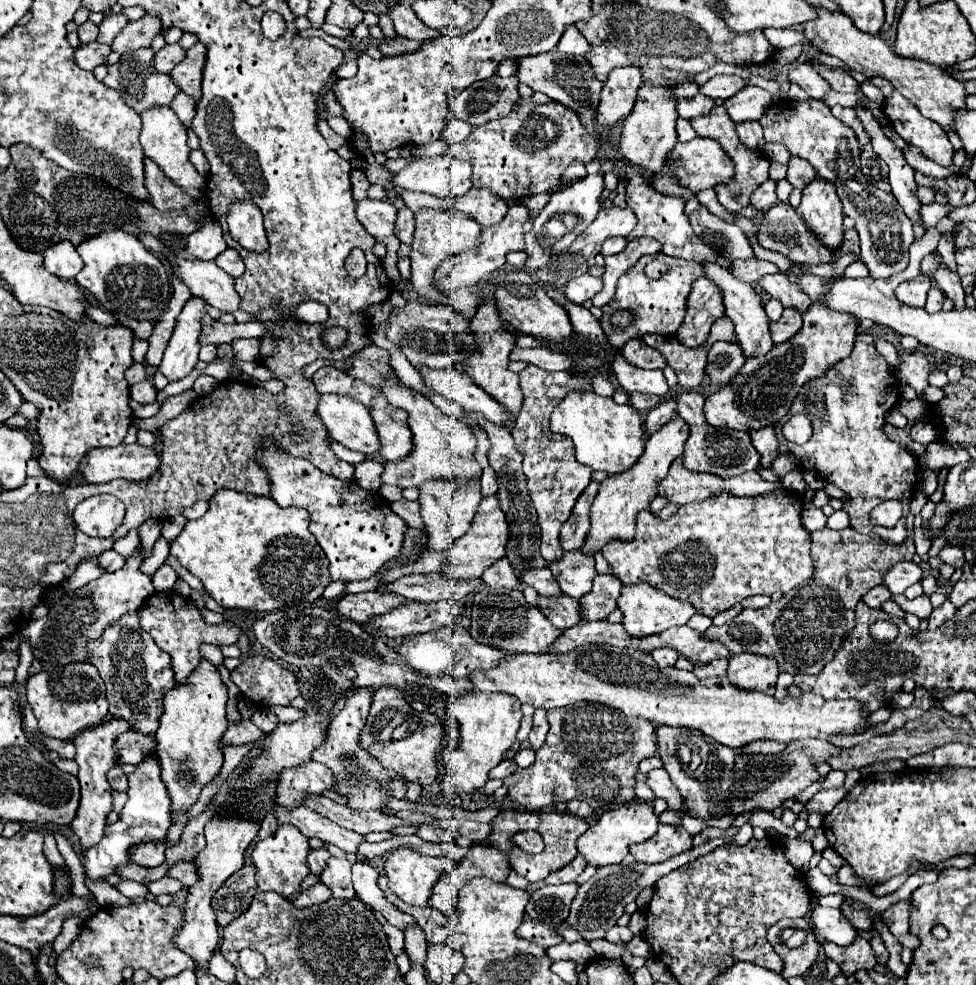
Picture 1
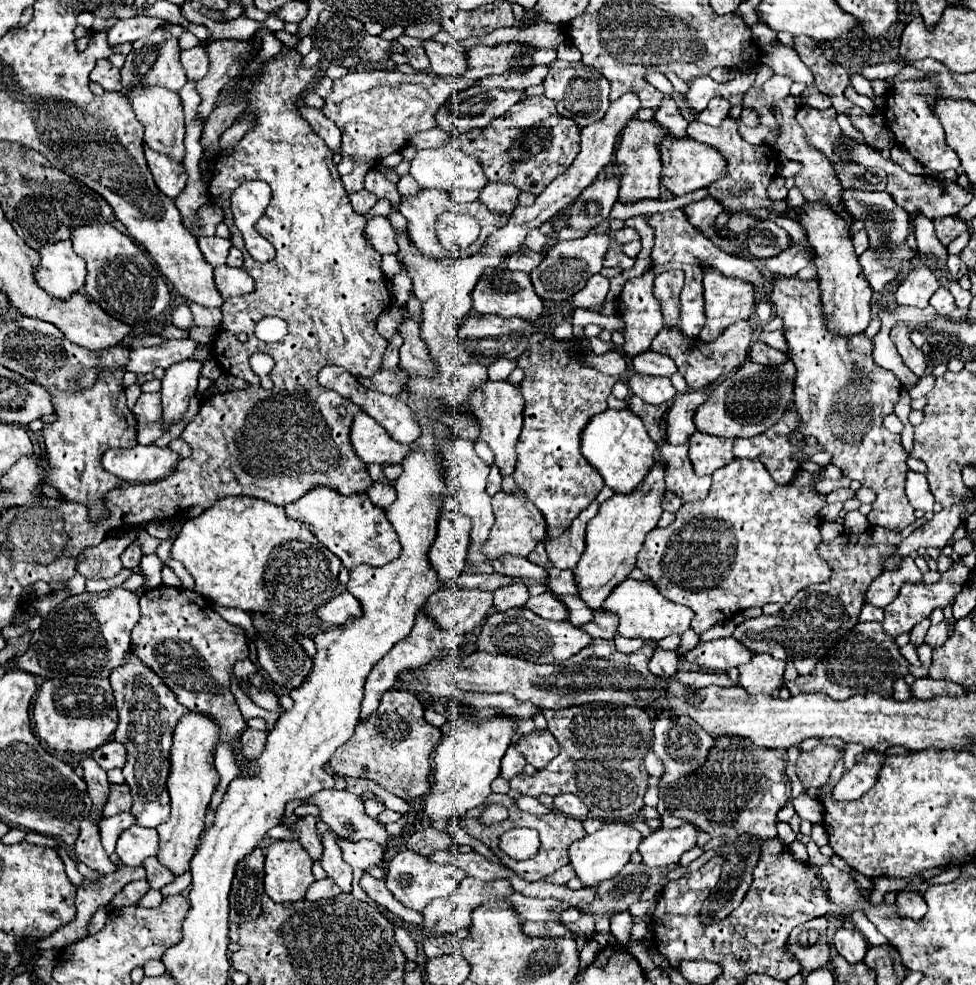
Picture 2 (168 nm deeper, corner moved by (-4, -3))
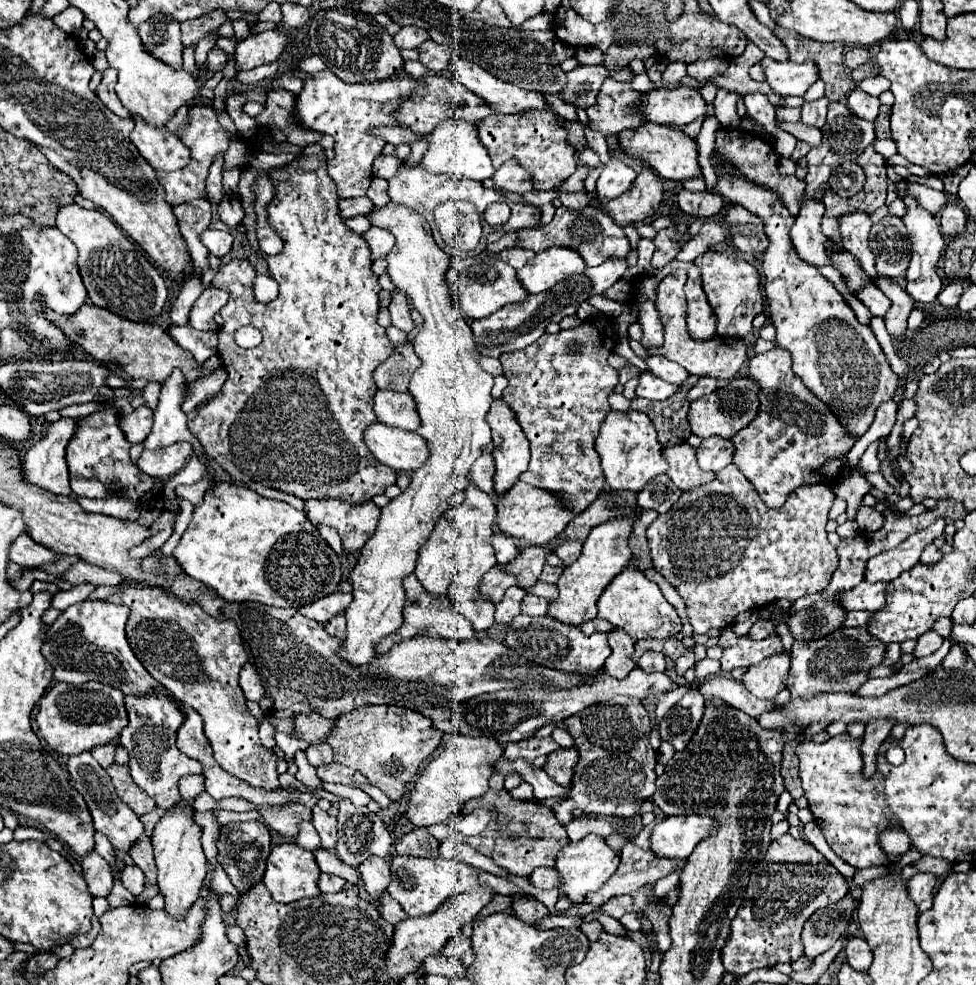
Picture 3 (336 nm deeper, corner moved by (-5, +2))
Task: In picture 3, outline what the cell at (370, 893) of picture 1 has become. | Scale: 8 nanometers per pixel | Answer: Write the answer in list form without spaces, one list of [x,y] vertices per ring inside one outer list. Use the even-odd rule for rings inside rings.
[[[463,933],[451,937],[451,939],[445,943],[445,947],[443,947],[441,953],[443,953],[443,955],[449,955],[449,957],[461,959],[465,967],[469,967],[471,961],[475,959],[475,957],[473,957],[473,949],[471,949],[471,939],[465,937]]]

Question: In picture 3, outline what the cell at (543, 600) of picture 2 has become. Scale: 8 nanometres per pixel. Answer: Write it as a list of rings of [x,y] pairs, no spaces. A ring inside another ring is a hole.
[[[527,593],[525,599],[521,601],[521,613],[525,615],[547,615],[547,609],[549,609],[549,601],[533,593]]]

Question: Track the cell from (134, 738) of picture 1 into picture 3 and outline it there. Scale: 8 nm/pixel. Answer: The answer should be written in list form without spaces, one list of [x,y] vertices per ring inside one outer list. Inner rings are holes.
[[[109,743],[109,745],[95,747],[95,749],[91,751],[91,755],[99,761],[99,765],[101,765],[103,769],[107,769],[107,767],[113,765],[113,761],[115,761],[115,749],[117,749],[117,745],[115,745],[115,743]]]

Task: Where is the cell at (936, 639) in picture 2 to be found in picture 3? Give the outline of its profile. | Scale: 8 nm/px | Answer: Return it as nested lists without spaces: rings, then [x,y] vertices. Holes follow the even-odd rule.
[[[931,629],[931,631],[923,633],[923,637],[917,639],[917,645],[915,645],[913,655],[915,657],[927,657],[927,655],[935,653],[941,647],[941,643],[943,643],[943,637],[937,631]]]

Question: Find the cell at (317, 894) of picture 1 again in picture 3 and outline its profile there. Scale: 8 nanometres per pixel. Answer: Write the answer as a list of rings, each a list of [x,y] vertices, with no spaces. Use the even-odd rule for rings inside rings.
[[[321,873],[321,879],[319,879],[319,891],[321,893],[339,893],[343,887],[345,887],[345,879],[341,877],[335,877],[335,875],[329,875],[329,873]]]

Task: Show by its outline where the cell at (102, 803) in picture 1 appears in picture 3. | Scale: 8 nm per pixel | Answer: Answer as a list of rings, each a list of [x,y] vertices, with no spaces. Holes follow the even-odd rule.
[[[93,849],[81,857],[81,867],[85,871],[85,881],[93,897],[105,897],[113,887],[111,865]]]

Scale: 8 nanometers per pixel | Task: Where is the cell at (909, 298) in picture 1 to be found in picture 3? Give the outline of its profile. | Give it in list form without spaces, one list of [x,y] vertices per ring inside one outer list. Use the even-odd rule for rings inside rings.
[[[911,197],[905,199],[905,205],[907,205],[909,211],[903,217],[903,223],[905,223],[907,235],[913,243],[913,257],[911,257],[911,265],[907,269],[907,277],[905,277],[905,281],[907,281],[905,291],[919,305],[929,305],[937,299],[937,293],[943,289],[941,277],[937,275],[937,265],[939,265],[939,259],[941,259],[941,251],[945,247],[945,239],[941,235],[941,229],[939,229],[939,223],[937,223],[935,217],[931,217],[929,213],[923,213],[923,209],[919,209]]]

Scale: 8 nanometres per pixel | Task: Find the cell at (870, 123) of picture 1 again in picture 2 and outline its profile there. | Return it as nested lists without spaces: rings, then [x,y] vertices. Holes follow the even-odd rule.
[[[914,214],[914,224],[916,224],[916,240],[918,240],[920,254],[932,258],[938,264],[944,264],[948,260],[948,252],[936,238],[932,220],[924,218],[922,214]]]

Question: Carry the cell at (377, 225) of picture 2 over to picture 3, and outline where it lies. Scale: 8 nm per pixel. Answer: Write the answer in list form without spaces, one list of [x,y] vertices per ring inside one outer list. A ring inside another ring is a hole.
[[[371,227],[369,231],[363,233],[363,237],[371,247],[371,257],[373,259],[385,257],[395,245],[395,237],[391,237],[391,233],[387,233],[387,229],[381,229],[381,227]]]

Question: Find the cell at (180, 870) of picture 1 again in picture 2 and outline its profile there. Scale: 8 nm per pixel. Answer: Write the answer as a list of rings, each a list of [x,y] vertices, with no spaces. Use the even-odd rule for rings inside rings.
[[[146,858],[146,862],[144,862],[142,866],[144,866],[144,870],[146,870],[146,878],[148,878],[150,888],[154,888],[154,890],[160,890],[162,886],[170,884],[170,882],[176,878],[176,876],[174,876],[166,866],[162,866],[156,858]]]

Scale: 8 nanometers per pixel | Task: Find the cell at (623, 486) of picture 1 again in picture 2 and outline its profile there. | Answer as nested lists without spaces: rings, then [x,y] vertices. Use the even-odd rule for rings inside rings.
[[[656,462],[654,470],[644,478],[642,486],[634,494],[614,494],[600,506],[600,512],[588,522],[586,550],[574,568],[574,580],[578,586],[578,596],[590,610],[598,610],[608,594],[628,578],[636,568],[636,554],[640,552],[646,534],[656,528],[662,514],[664,498],[664,464]]]

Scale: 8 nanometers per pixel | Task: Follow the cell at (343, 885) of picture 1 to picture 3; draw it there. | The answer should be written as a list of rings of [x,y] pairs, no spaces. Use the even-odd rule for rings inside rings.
[[[313,807],[313,825],[321,837],[321,847],[323,849],[335,849],[337,845],[337,819],[329,817],[323,809]]]

